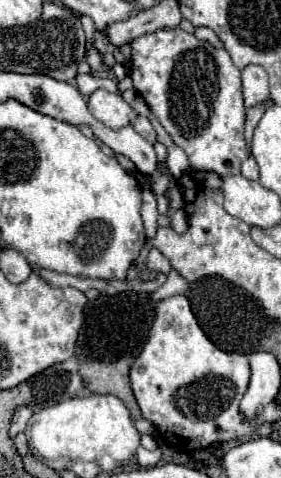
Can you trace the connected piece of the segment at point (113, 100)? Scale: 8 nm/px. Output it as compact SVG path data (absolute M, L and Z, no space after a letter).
M97 89L89 97L89 111L95 119L99 119L109 129L123 129L131 123L135 111L123 101L121 95L109 93L105 89Z

